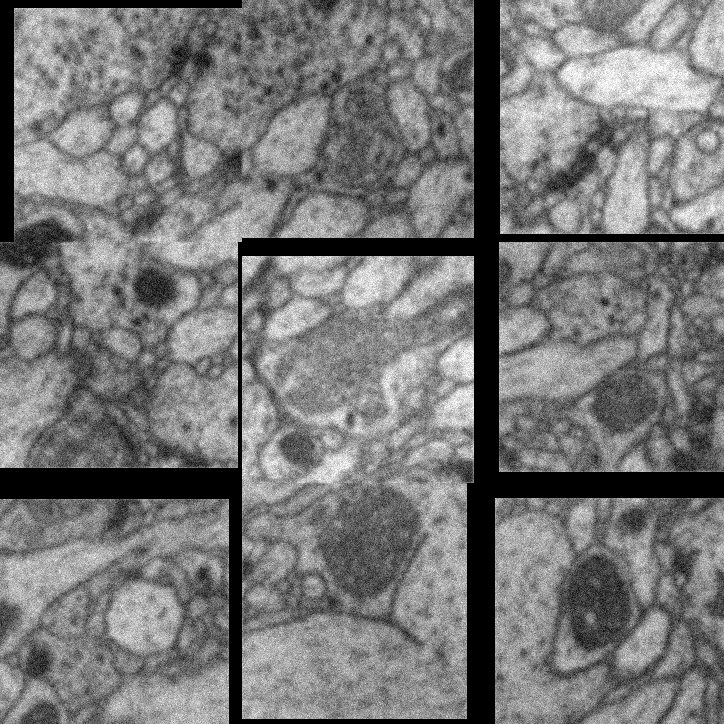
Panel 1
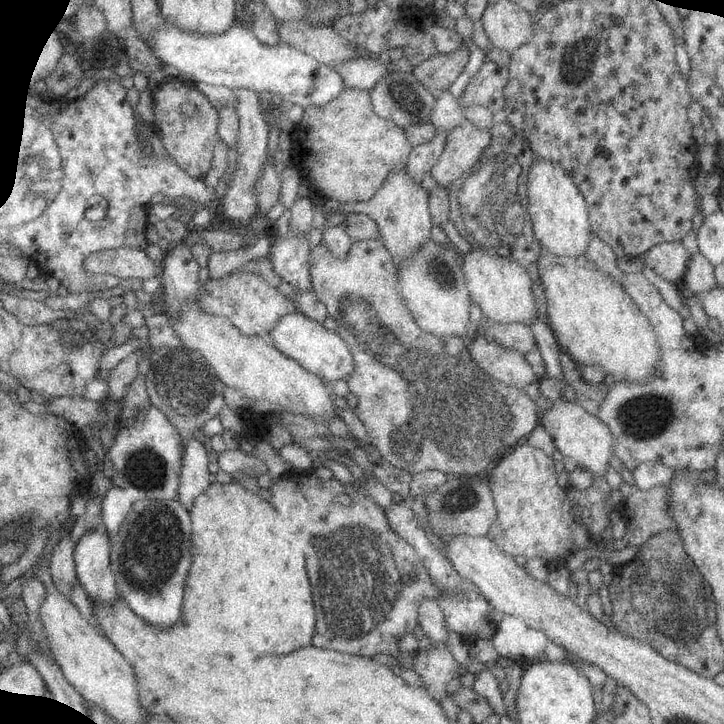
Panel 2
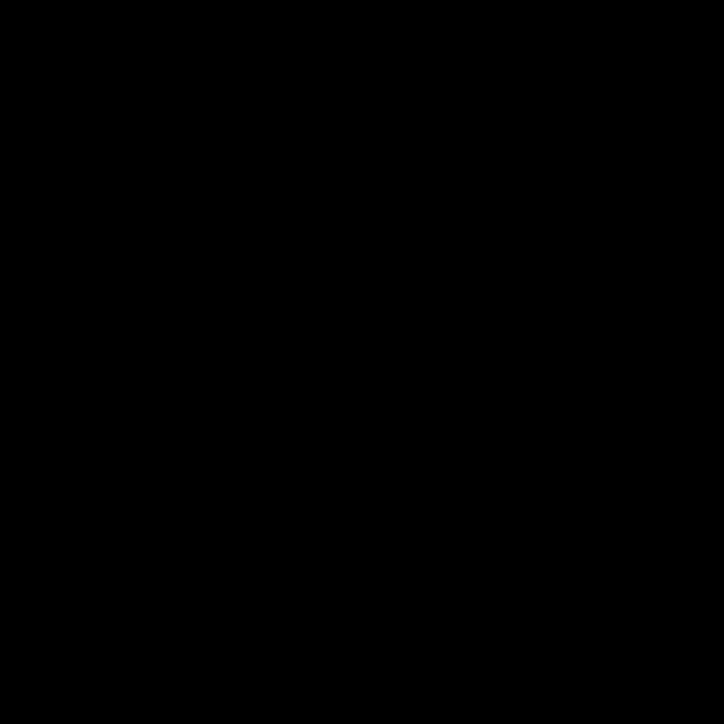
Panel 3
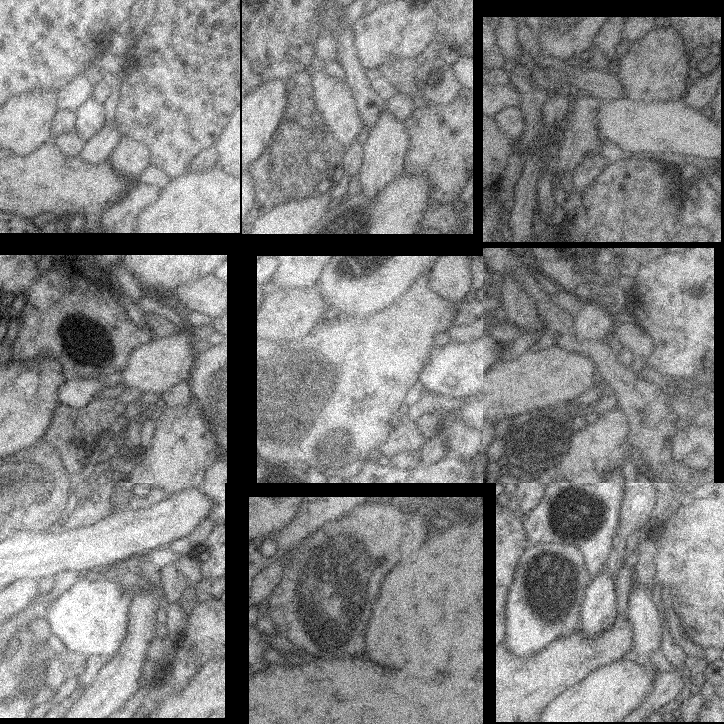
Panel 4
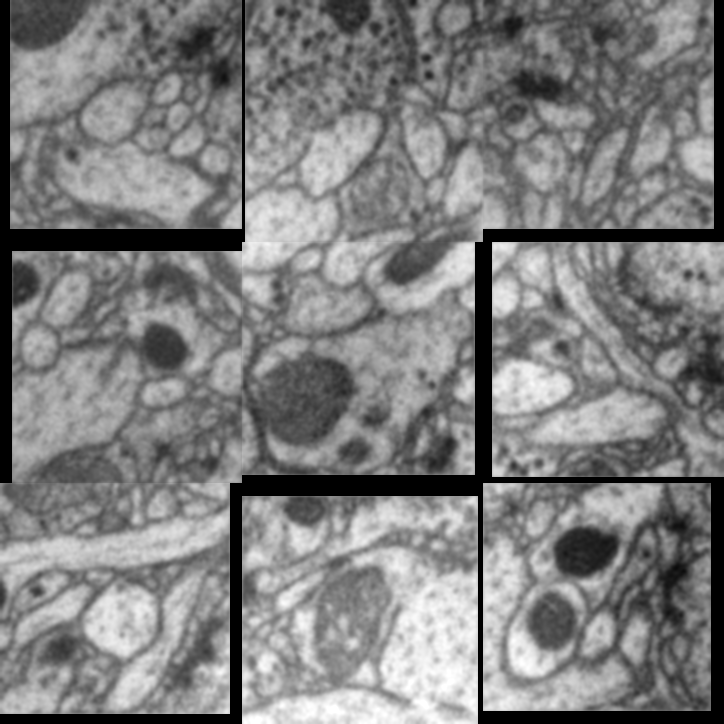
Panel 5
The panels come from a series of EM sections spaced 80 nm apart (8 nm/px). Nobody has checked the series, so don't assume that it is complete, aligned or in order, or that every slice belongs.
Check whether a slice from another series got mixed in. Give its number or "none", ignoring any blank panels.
none

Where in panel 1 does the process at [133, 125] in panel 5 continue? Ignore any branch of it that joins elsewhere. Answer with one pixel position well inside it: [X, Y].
[89, 130]

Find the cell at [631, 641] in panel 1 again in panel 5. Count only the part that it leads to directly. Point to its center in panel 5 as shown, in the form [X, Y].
[601, 633]

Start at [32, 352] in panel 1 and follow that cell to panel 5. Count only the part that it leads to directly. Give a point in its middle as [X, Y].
[40, 349]

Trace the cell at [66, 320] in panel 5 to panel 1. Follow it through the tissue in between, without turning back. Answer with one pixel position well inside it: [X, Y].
[41, 293]

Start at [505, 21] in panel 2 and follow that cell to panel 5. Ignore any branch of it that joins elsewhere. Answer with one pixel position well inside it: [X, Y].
[456, 17]

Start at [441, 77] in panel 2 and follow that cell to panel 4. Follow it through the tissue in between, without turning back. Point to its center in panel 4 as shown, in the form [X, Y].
[401, 72]

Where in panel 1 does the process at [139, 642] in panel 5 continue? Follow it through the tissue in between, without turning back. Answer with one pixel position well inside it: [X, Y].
[146, 617]

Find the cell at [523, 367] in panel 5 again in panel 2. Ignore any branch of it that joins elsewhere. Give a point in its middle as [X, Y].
[321, 352]

